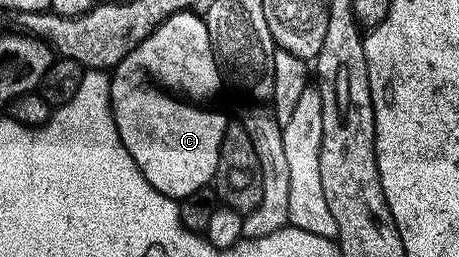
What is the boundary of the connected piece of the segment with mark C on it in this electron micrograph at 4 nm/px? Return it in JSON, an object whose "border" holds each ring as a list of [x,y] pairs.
{"border":[[[205,23],[197,24],[197,28],[181,28],[177,32],[177,36],[169,36],[164,40],[163,35],[152,35],[141,46],[139,46],[130,56],[115,69],[115,75],[112,77],[113,89],[111,90],[111,98],[113,99],[113,117],[117,123],[117,129],[121,135],[121,140],[125,144],[126,150],[131,154],[131,158],[139,166],[139,170],[143,174],[143,178],[147,178],[147,182],[151,182],[153,189],[159,194],[163,194],[169,200],[184,202],[188,196],[193,196],[196,192],[201,192],[205,187],[212,185],[217,179],[217,171],[219,170],[219,162],[221,161],[221,147],[223,146],[223,138],[227,127],[227,119],[217,108],[205,108],[220,92],[223,92],[223,77],[221,68],[216,65],[215,56],[211,50],[211,39],[208,38],[208,30]]]}

